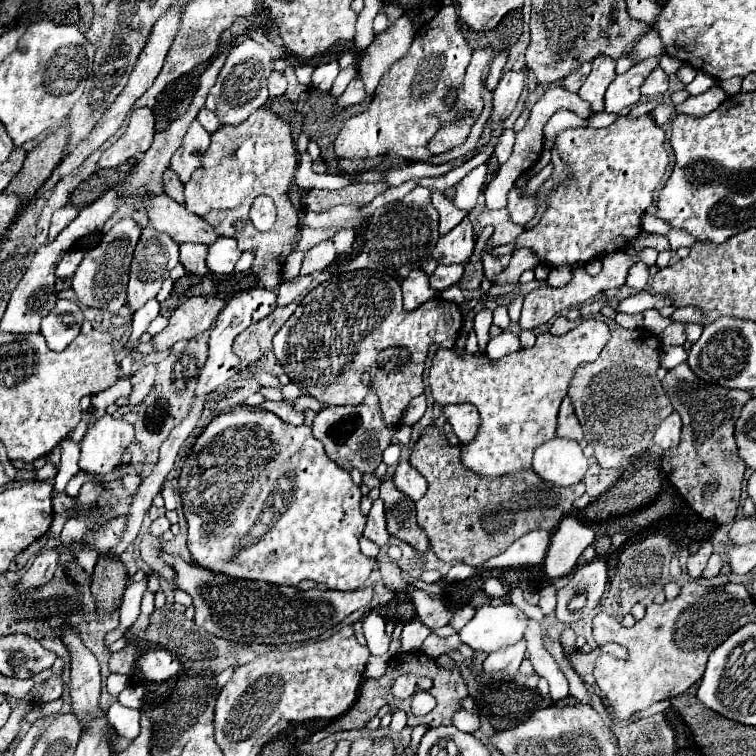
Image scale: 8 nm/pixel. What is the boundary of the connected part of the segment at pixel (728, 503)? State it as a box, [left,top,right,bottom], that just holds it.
[661,362,751,524]

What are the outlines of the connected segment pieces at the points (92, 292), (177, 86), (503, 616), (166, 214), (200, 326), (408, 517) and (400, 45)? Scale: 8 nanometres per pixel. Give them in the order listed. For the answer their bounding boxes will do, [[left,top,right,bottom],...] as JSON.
[[73,218,143,312],[151,72,199,130],[459,604,527,652],[145,194,217,246],[153,298,225,352],[381,478,429,554],[359,16,415,94]]

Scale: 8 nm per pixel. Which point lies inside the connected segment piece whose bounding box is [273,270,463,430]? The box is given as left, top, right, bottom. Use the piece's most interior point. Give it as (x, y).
(351, 334)

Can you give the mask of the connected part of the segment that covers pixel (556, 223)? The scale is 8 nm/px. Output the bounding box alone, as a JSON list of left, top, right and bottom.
[517,114,669,268]

